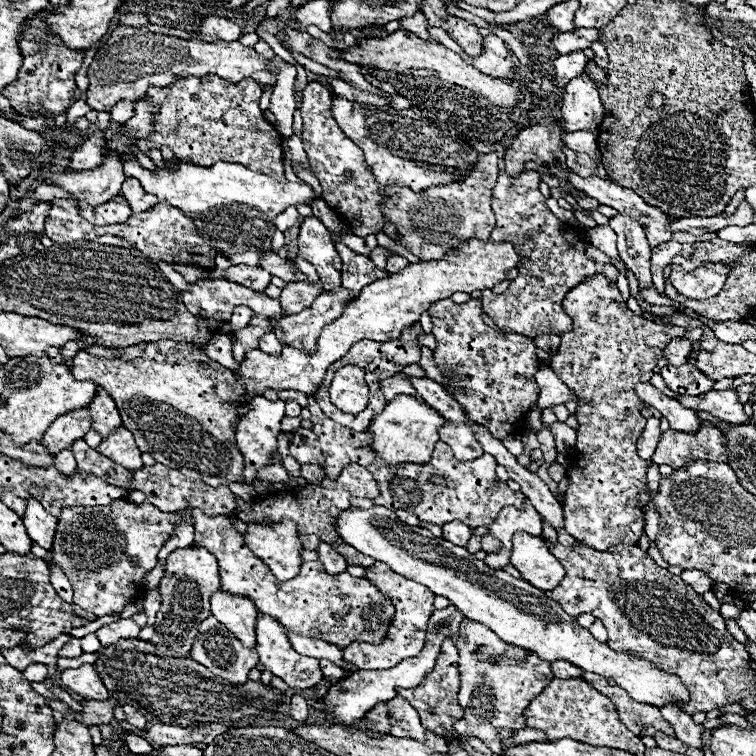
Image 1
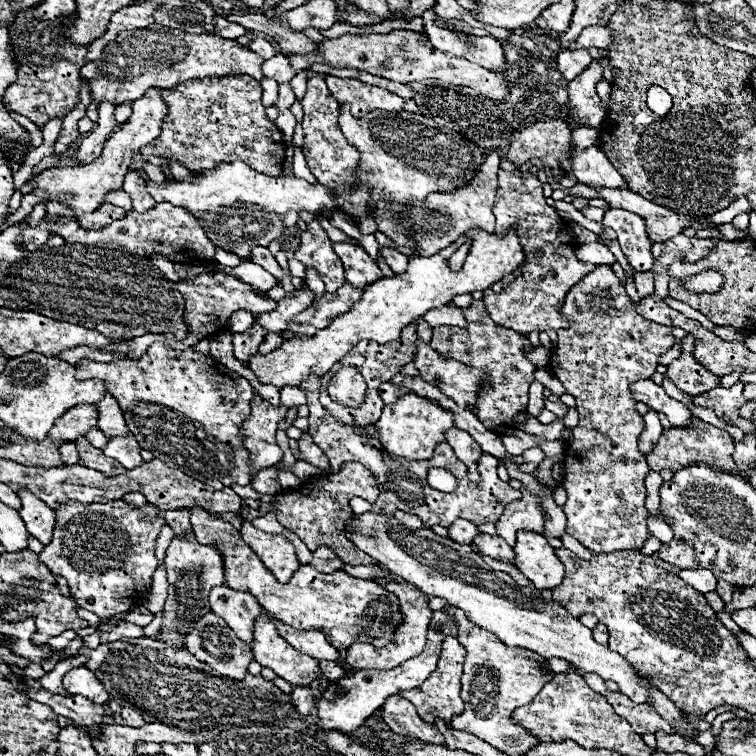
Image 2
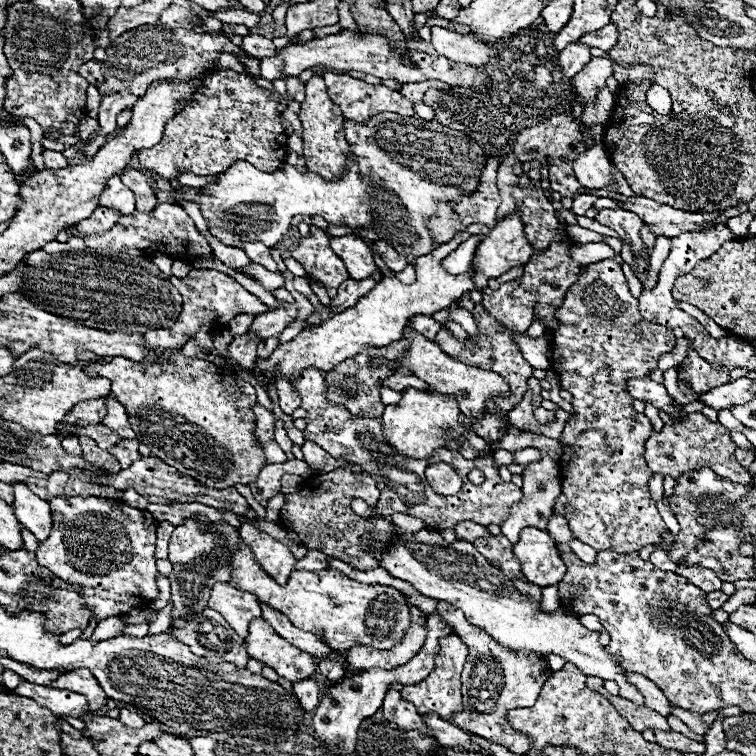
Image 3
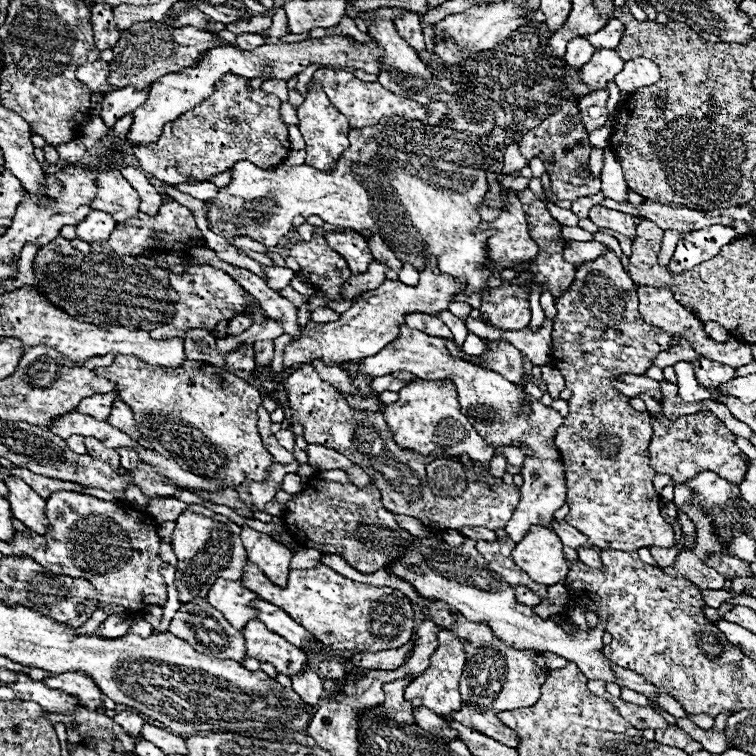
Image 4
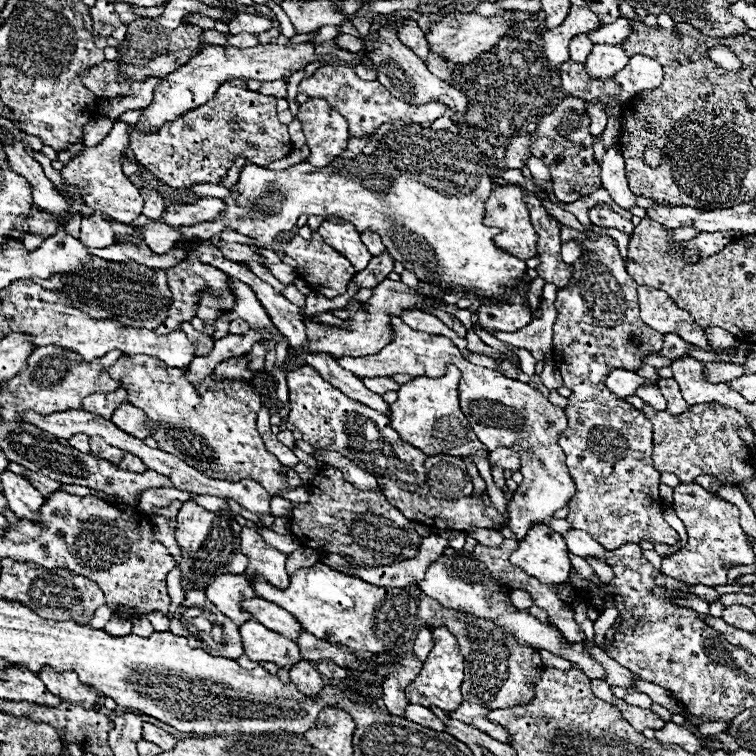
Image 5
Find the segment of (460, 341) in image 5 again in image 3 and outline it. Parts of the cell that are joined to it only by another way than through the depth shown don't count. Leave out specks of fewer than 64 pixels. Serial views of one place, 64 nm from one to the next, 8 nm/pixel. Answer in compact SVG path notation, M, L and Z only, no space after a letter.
M414 316L414 318L410 320L410 326L412 326L416 332L422 332L422 336L426 336L426 338L430 338L430 340L434 340L434 336L436 336L440 330L444 330L444 326L438 324L432 316Z

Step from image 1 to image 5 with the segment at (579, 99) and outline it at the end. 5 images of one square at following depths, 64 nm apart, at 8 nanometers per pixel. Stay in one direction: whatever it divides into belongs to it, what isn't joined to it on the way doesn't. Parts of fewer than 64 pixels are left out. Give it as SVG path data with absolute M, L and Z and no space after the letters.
M594 44L586 68L590 76L594 78L604 78L604 76L614 76L618 70L622 70L628 64L628 54L622 48L622 44Z

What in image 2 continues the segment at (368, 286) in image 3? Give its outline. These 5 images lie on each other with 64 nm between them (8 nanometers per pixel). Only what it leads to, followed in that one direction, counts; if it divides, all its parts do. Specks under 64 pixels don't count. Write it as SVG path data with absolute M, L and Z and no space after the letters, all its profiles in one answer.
M344 284L334 294L326 292L322 298L316 298L316 302L310 308L306 308L298 316L294 316L294 320L290 320L288 330L292 330L292 338L312 336L318 328L324 328L334 316L350 310L352 304L360 300L364 290L366 286L354 288L352 284Z

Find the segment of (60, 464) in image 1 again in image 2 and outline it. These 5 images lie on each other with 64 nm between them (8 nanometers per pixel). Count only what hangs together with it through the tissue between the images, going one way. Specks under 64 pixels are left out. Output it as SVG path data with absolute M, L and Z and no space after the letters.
M64 442L60 444L60 454L66 466L72 466L78 462L78 450L76 450L76 442Z

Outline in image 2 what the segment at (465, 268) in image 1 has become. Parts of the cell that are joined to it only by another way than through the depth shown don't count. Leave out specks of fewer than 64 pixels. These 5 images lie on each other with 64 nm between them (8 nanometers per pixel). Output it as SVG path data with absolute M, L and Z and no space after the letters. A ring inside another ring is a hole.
M510 228L504 236L488 234L484 230L470 230L448 248L444 248L430 258L428 256L410 258L404 274L396 274L392 278L380 278L372 282L362 294L360 302L356 302L348 312L336 316L326 328L318 330L314 336L286 340L282 342L280 348L276 348L270 354L254 354L248 360L248 368L254 370L254 374L262 384L274 384L278 388L300 386L300 382L310 372L316 372L316 376L324 376L332 368L332 364L348 356L358 342L362 340L374 340L378 344L394 342L400 338L402 328L422 318L428 310L450 304L452 298L458 294L470 294L474 290L490 288L494 282L498 282L500 278L512 274L518 266L522 266L524 260L526 260L526 254L522 250L522 244L514 228ZM469 238L474 238L474 246L470 248L470 254L462 270L452 272L448 264L442 261L447 261L450 254L456 252Z

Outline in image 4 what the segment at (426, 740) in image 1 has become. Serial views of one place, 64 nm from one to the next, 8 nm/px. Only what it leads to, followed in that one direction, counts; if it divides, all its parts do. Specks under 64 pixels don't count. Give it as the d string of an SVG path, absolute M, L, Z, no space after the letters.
M412 678L404 680L394 680L384 684L386 700L384 700L384 710L388 718L394 718L398 722L414 722L412 718L412 704L404 700L404 688L412 682Z

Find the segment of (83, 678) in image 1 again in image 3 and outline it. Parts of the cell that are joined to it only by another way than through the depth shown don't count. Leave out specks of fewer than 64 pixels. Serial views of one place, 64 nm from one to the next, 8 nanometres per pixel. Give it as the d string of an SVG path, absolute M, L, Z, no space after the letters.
M74 670L74 672L64 672L60 674L54 682L54 688L62 688L62 690L70 690L70 692L78 692L82 696L86 696L88 700L88 708L90 710L100 710L106 704L106 694L102 692L100 684L94 680L94 676L90 676L90 672L86 670Z

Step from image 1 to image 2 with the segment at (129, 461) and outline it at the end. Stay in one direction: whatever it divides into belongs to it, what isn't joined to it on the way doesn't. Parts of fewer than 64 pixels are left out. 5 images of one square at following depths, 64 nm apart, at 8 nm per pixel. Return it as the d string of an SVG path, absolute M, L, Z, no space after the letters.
M132 434L126 438L122 438L122 436L110 438L110 444L106 444L106 448L102 448L102 452L106 456L118 460L124 468L134 468L134 464L142 464L140 446Z

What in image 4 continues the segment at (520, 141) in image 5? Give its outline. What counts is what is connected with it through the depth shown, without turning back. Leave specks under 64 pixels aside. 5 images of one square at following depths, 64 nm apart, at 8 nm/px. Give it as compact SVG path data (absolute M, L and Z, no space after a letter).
M512 144L512 146L506 148L503 163L504 167L501 174L504 176L510 176L513 172L516 172L516 170L524 168L524 166L528 164L528 160L520 154L520 146L518 146L518 144Z

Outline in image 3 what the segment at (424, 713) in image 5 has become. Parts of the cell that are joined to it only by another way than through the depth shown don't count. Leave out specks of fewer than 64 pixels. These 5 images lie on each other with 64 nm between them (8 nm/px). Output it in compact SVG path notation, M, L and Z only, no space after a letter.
M428 712L428 714L422 714L422 718L424 718L426 728L434 732L434 736L438 738L438 742L442 746L464 746L470 752L480 750L476 744L470 744L470 738L466 732L462 732L458 726L442 720L438 714Z

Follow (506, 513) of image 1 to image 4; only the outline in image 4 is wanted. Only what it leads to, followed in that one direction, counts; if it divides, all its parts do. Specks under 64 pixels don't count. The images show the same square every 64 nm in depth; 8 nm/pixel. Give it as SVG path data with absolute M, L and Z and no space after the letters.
M406 324L400 326L400 336L384 348L384 354L376 354L372 358L356 360L358 372L366 376L386 376L394 372L412 372L416 378L422 380L454 380L458 386L458 400L462 412L468 416L470 424L476 432L484 438L490 446L518 446L530 448L532 456L528 456L522 464L524 484L520 486L520 502L514 508L510 522L506 524L508 538L520 542L530 526L550 526L554 520L554 512L566 504L566 476L564 476L564 462L562 454L552 446L556 430L564 424L560 412L550 406L544 406L540 400L530 402L530 416L520 410L520 404L526 400L526 392L522 386L508 382L498 372L476 366L462 358L456 358L446 348L444 338L428 336L420 330L408 328Z

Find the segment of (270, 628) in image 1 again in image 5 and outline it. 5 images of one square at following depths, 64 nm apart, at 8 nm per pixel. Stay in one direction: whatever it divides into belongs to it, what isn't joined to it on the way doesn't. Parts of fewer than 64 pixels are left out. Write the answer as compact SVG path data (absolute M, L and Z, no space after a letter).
M254 618L240 626L240 636L244 654L252 662L274 662L280 668L292 668L302 658L296 642L264 628Z

